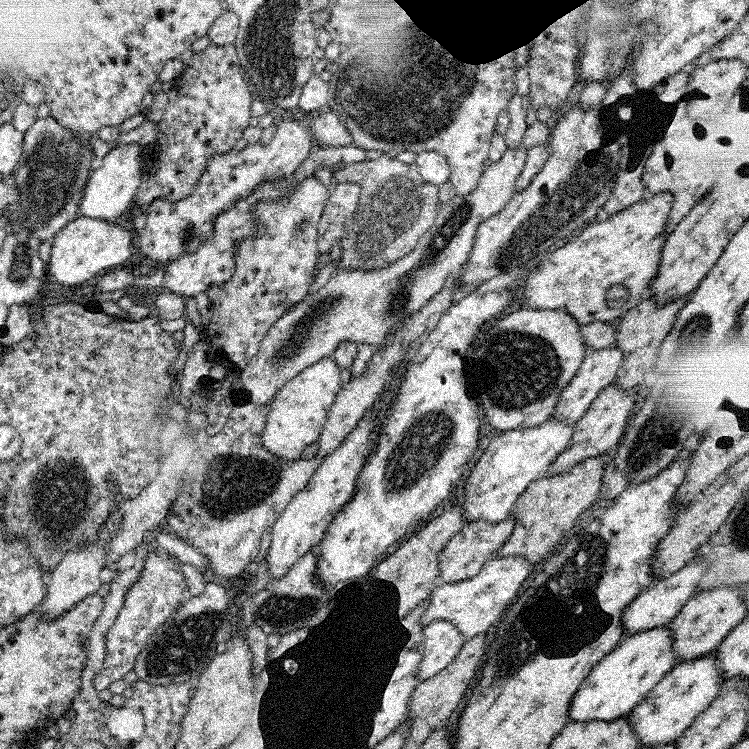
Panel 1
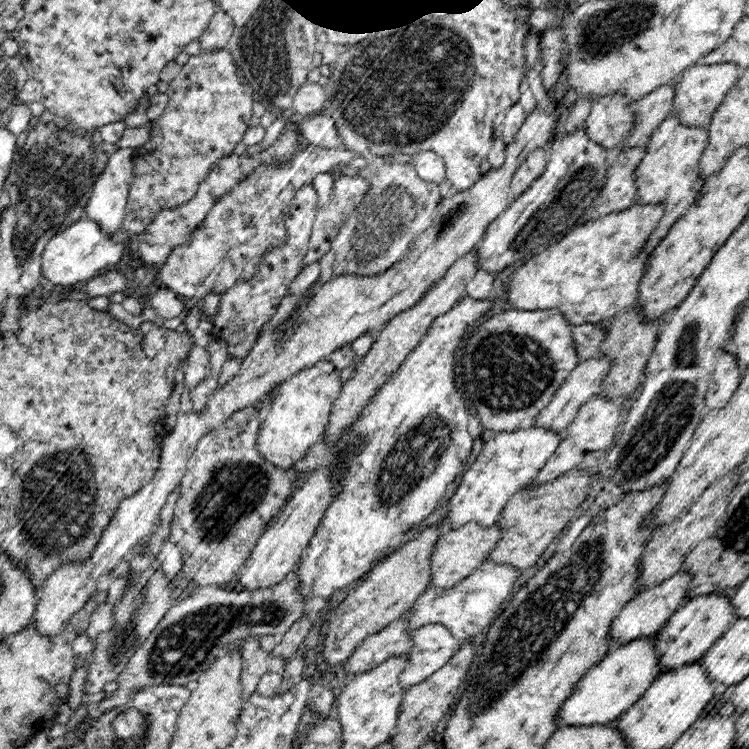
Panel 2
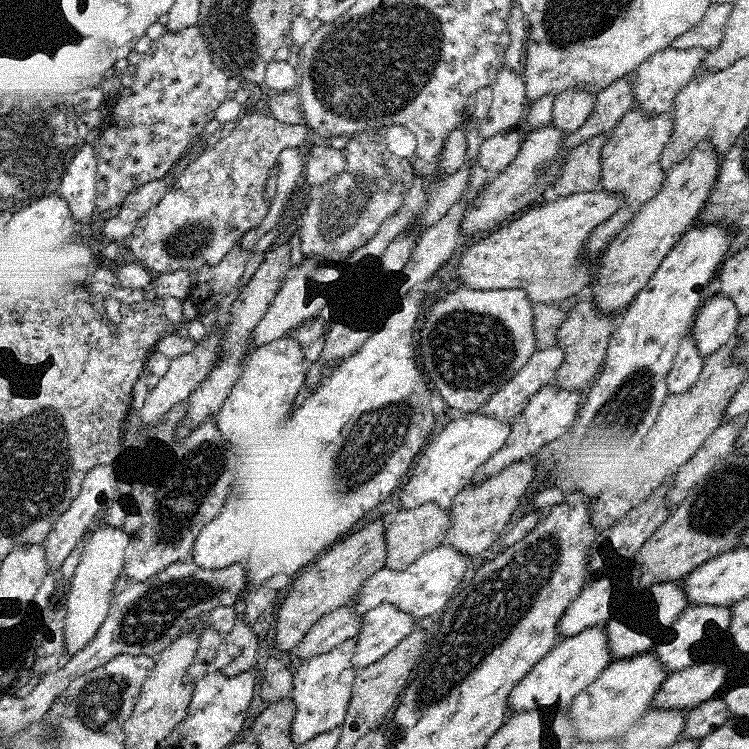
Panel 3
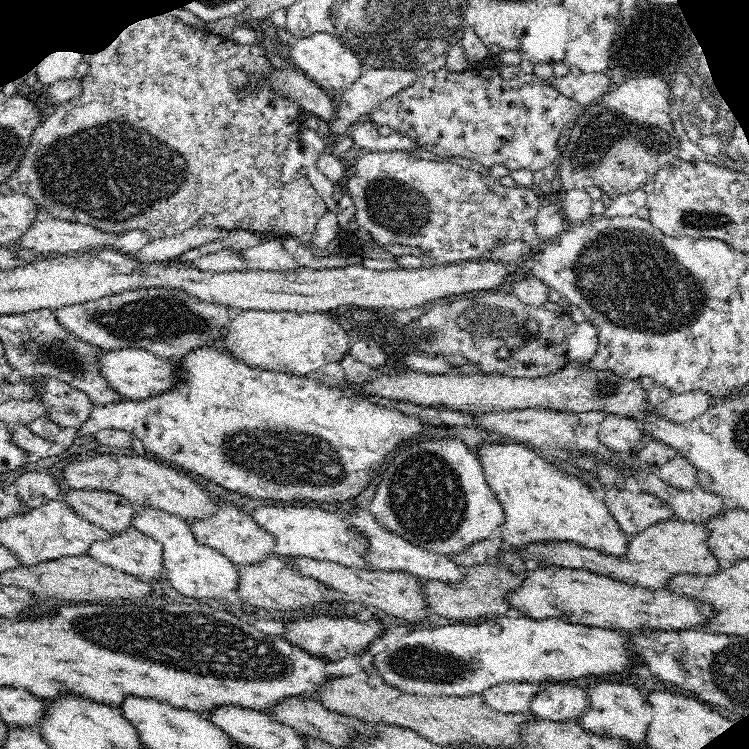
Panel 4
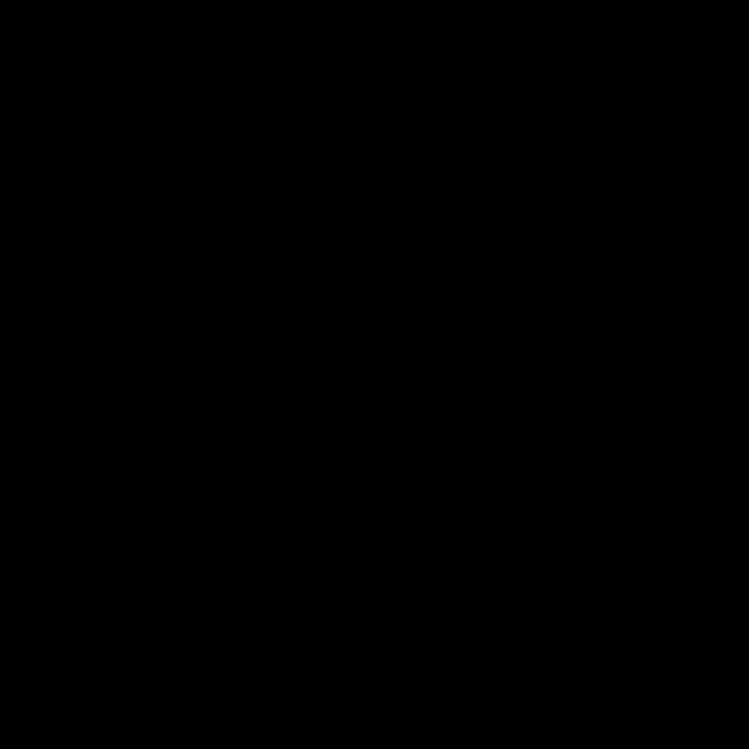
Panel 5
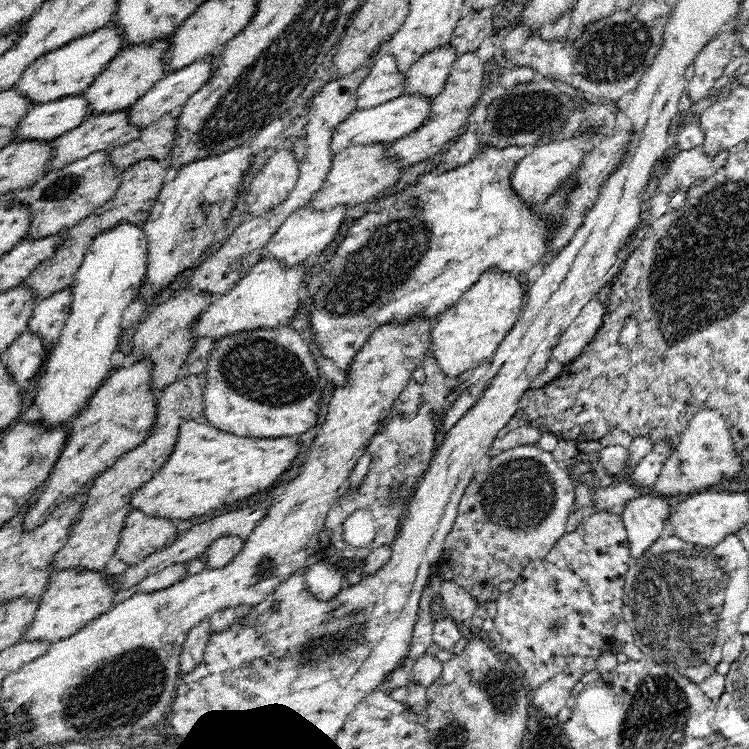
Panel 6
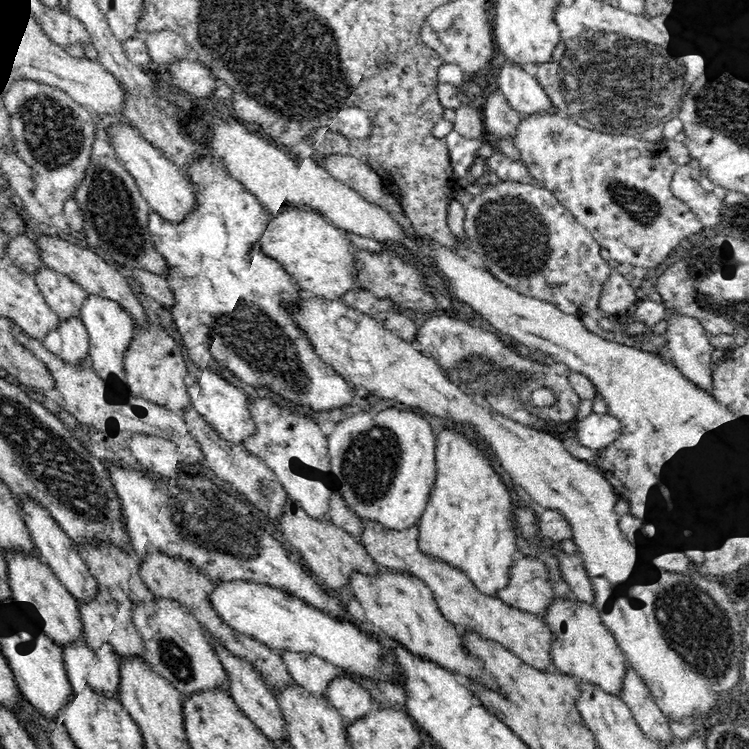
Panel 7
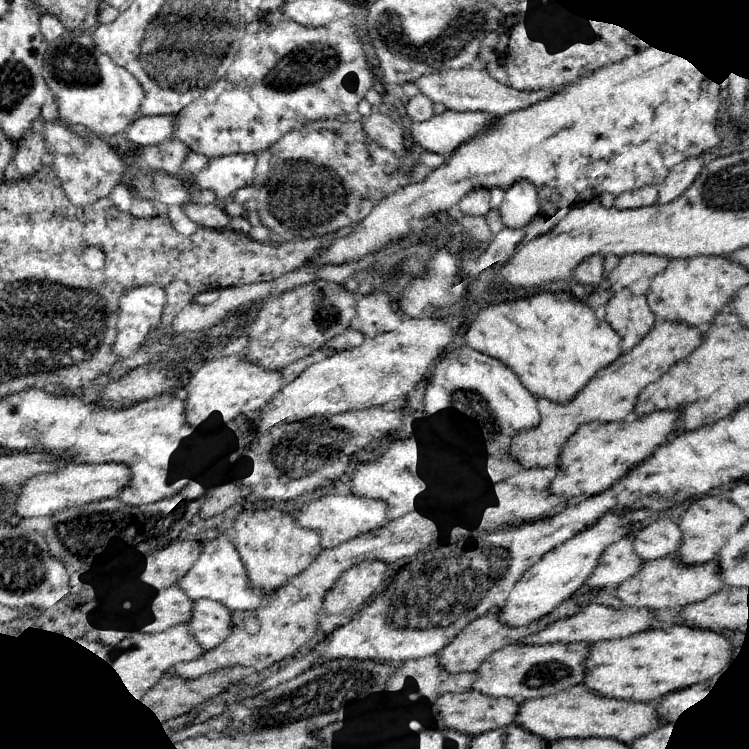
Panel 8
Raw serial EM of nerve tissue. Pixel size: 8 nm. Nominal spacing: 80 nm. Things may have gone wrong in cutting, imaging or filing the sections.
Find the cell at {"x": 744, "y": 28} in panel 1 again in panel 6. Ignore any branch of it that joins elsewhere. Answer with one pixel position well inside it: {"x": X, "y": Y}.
{"x": 12, "y": 657}

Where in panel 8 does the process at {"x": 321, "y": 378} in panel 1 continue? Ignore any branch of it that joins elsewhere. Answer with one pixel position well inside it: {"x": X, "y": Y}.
{"x": 224, "y": 389}

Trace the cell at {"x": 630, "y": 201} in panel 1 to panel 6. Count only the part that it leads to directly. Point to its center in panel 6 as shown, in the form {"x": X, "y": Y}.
{"x": 140, "y": 535}

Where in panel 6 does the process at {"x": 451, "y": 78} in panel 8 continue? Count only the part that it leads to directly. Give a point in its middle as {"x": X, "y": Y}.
{"x": 426, "y": 669}

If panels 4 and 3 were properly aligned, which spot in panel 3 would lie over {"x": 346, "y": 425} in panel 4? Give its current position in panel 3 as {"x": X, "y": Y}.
{"x": 360, "y": 386}

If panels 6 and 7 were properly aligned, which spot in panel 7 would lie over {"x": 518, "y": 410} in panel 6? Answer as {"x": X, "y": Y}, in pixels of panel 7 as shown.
{"x": 425, "y": 231}

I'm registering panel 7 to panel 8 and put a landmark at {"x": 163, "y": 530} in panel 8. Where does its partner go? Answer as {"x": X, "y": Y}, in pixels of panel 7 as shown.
{"x": 119, "y": 249}

